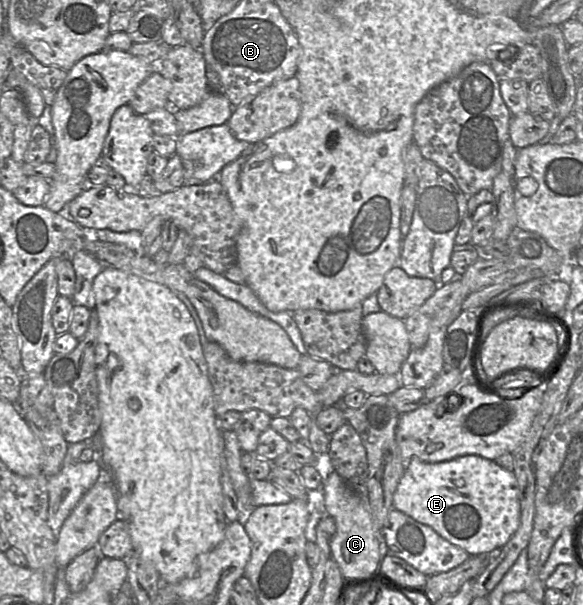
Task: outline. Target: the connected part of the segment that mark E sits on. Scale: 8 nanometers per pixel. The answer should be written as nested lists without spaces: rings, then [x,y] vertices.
[[[479,455],[427,463],[413,457],[393,495],[393,508],[430,526],[450,543],[470,555],[493,555],[520,524],[520,500],[516,476]]]

